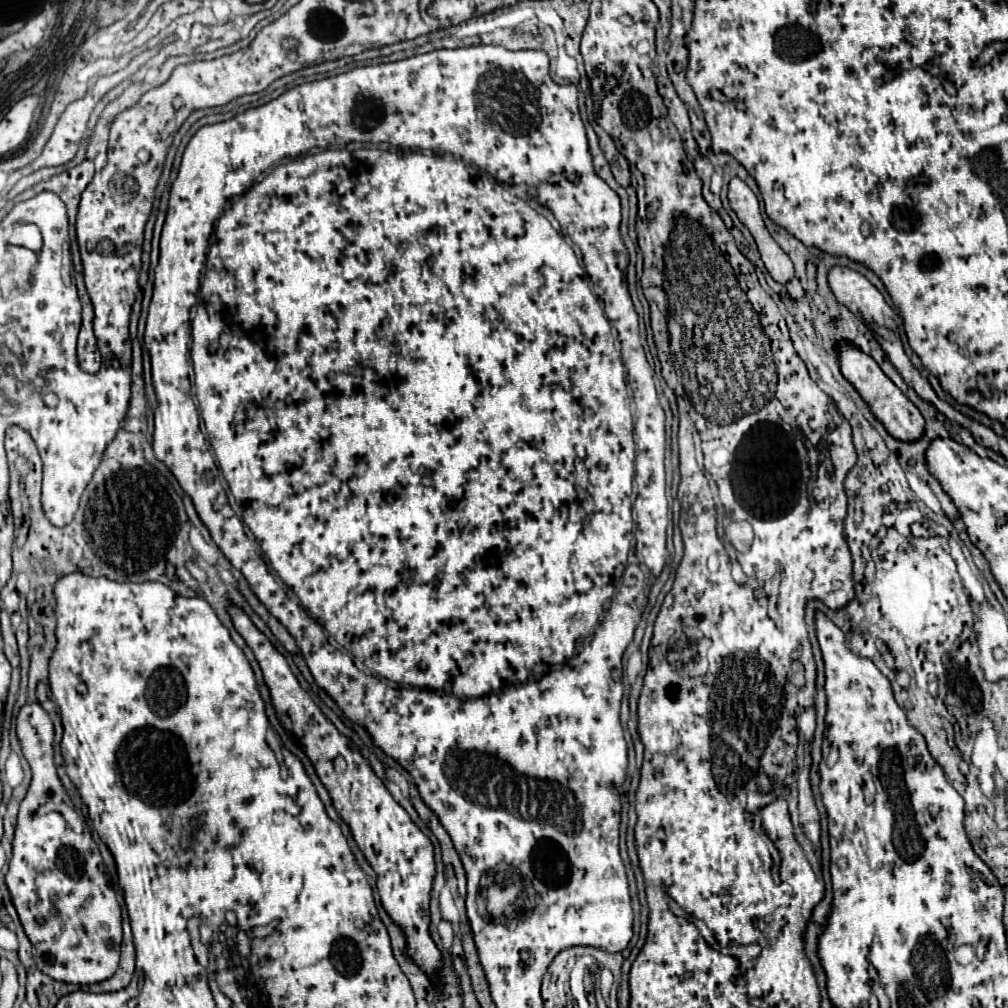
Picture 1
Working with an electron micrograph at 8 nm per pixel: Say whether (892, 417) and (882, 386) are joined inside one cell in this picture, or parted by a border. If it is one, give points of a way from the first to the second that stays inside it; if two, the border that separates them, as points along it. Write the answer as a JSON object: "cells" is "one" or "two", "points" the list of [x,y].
{"cells":"one","points":[[886,401]]}

